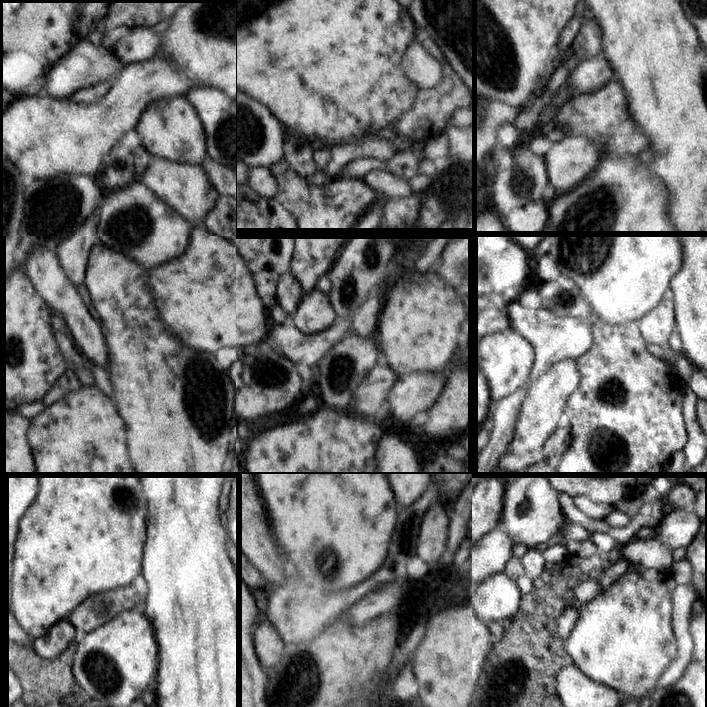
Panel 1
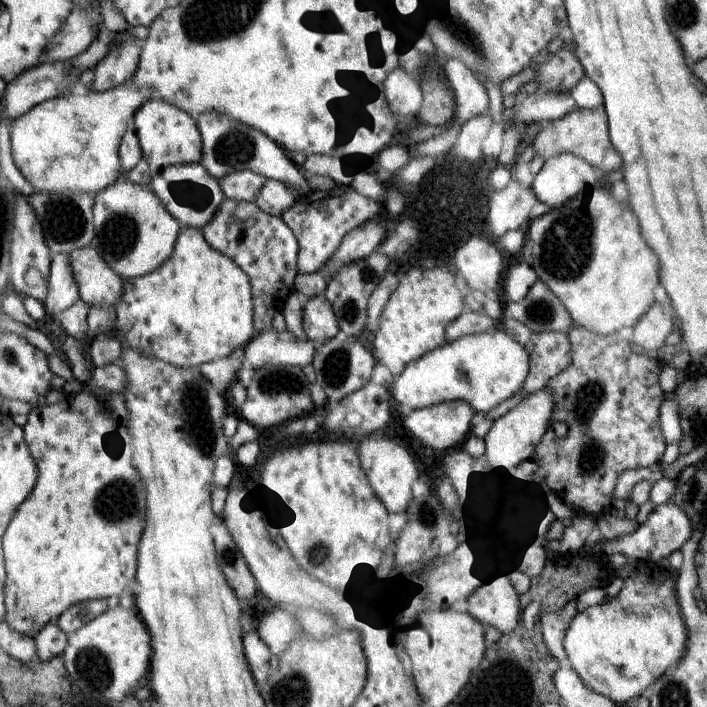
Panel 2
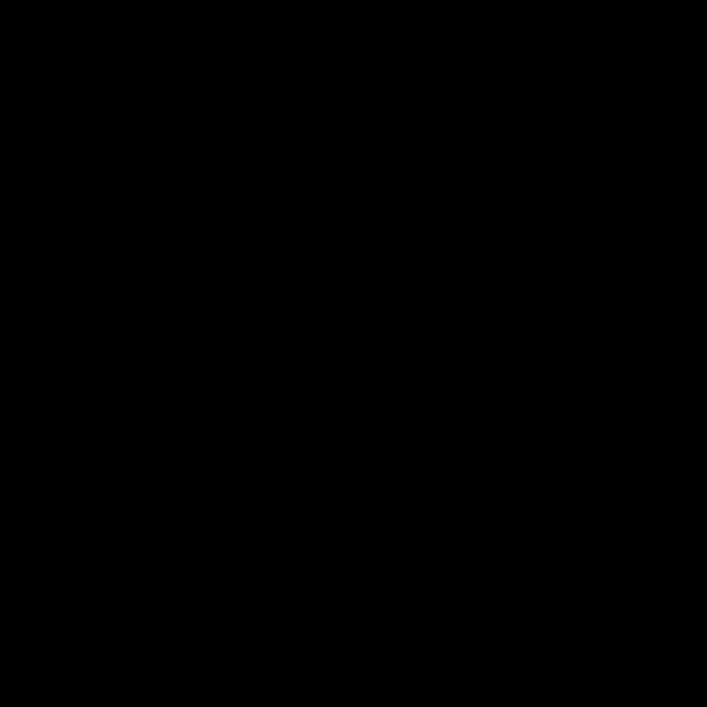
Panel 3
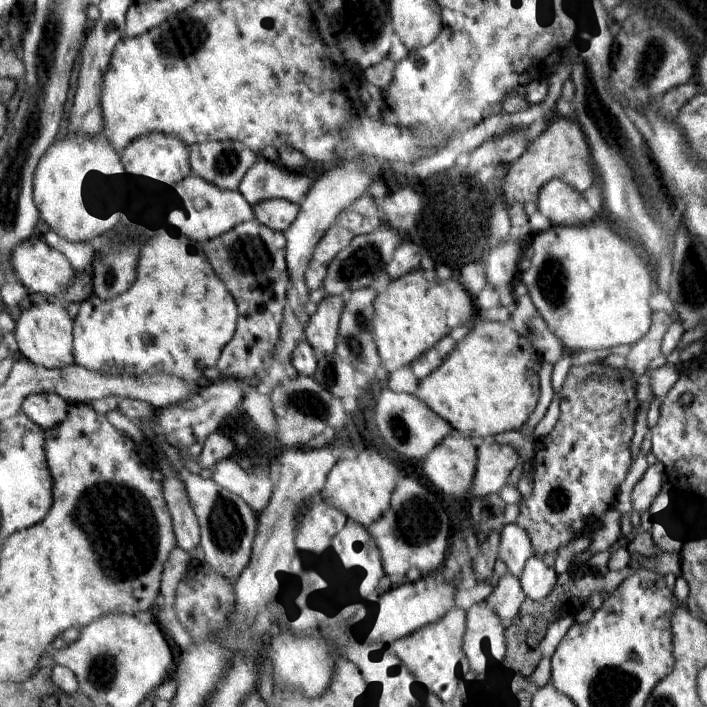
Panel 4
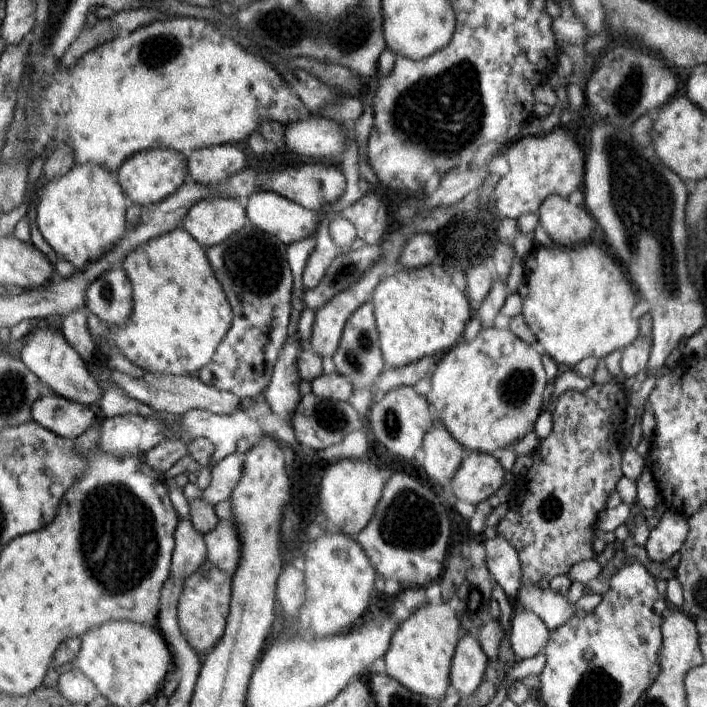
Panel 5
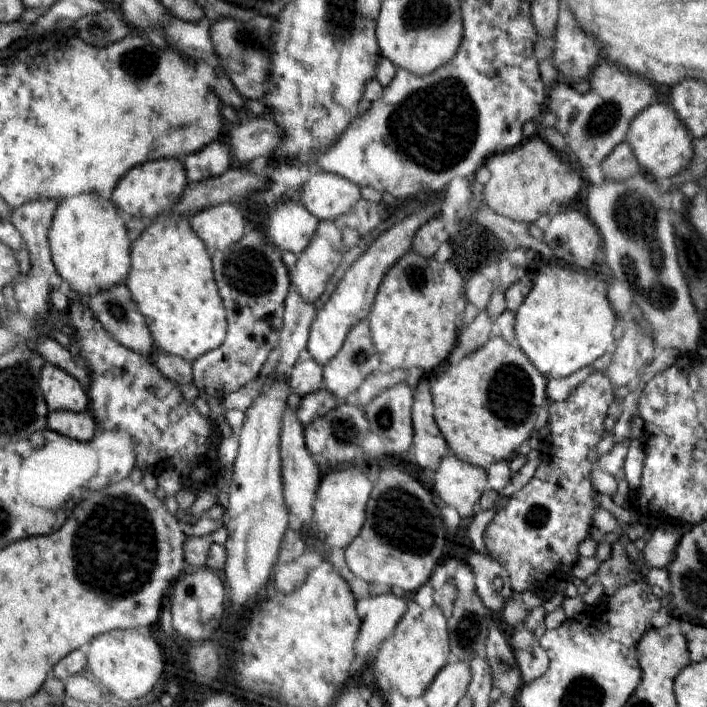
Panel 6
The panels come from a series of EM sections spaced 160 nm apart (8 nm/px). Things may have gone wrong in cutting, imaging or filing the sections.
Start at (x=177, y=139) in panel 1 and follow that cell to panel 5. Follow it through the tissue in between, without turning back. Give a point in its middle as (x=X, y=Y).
(x=149, y=178)

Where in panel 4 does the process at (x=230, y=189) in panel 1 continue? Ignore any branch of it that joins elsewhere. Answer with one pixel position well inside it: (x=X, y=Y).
(x=269, y=180)

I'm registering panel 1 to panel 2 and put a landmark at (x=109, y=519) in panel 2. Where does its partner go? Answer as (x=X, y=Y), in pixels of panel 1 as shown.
(x=117, y=526)

